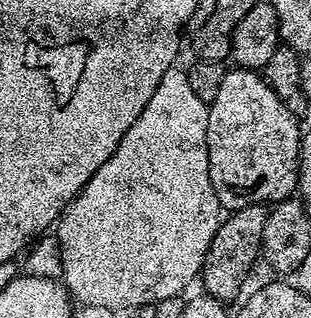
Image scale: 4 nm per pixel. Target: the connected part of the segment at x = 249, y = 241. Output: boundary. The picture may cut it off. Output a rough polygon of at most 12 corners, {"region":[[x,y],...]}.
{"region":[[266,204],[236,208],[203,259],[202,291],[230,302],[263,251]]}

